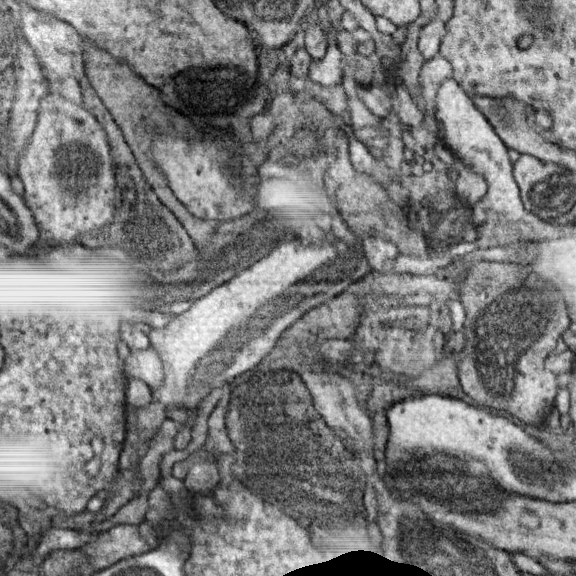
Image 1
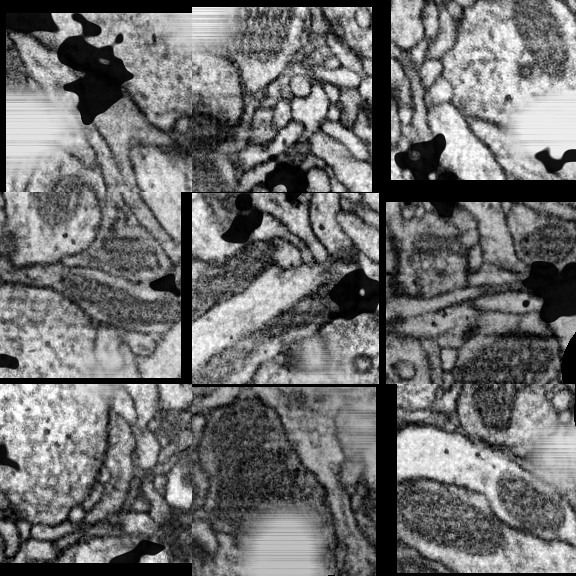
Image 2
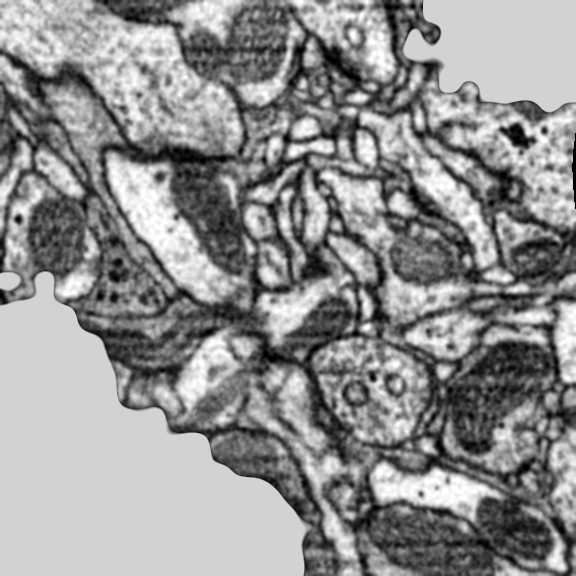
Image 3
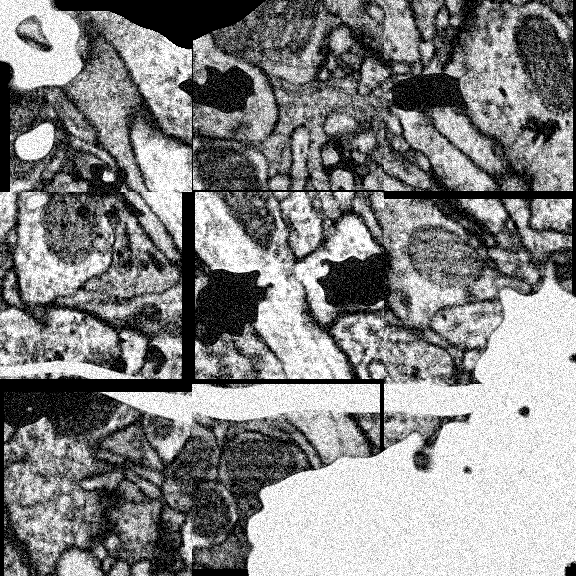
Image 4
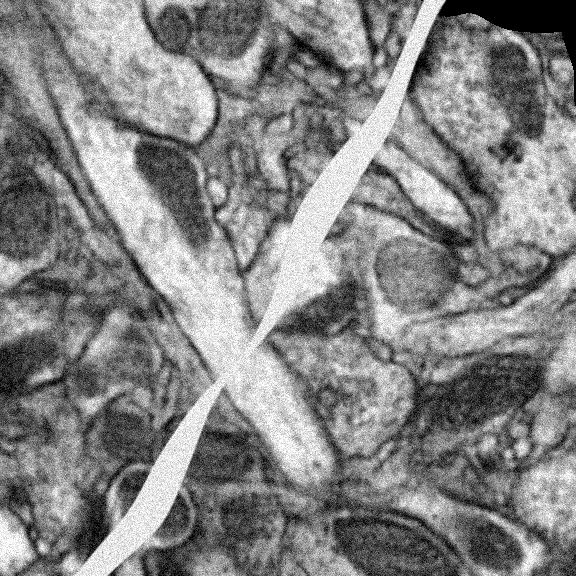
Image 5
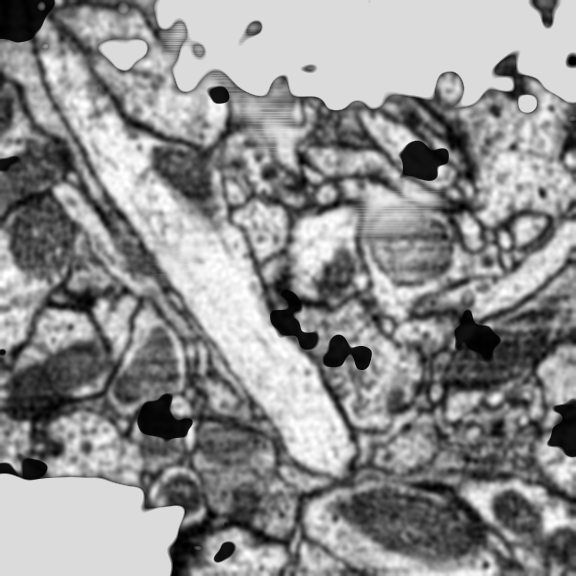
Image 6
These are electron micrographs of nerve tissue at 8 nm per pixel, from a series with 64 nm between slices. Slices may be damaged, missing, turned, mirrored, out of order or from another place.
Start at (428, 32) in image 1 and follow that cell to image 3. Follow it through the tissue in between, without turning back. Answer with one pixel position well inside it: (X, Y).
(440, 192)

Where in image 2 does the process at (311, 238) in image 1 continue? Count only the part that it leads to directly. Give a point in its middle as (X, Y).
(286, 254)

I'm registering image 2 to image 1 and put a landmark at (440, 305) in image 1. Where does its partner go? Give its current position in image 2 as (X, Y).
(428, 351)

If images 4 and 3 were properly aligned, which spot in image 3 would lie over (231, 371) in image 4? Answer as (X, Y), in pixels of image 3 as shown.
(206, 397)

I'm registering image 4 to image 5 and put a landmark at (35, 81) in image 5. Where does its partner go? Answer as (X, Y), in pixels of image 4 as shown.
(103, 104)

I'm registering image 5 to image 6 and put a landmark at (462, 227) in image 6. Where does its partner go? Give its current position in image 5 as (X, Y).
(468, 261)

